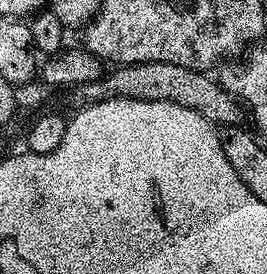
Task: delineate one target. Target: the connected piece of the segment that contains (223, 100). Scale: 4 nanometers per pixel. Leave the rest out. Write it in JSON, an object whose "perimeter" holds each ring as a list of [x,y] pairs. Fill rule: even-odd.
{"perimeter":[[[153,62],[120,65],[109,76],[99,80],[94,79],[88,85],[89,98],[92,103],[109,100],[135,101],[167,101],[183,106],[185,109],[195,110],[206,121],[215,126],[228,126],[242,121],[243,108],[240,101],[234,99],[223,84],[214,82],[206,73],[195,72],[175,63]]]}

